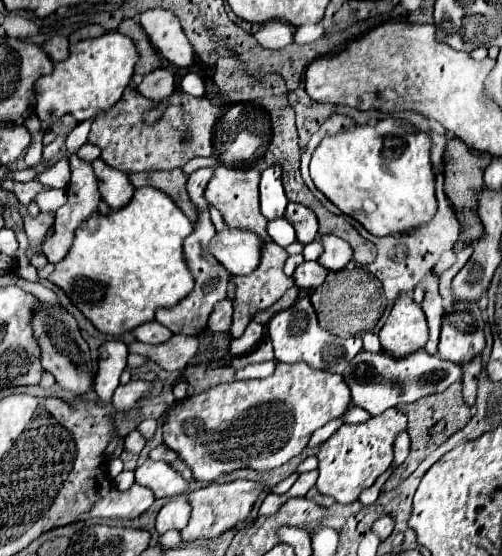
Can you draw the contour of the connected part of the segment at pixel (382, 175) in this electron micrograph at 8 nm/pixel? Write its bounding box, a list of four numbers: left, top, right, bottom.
[310,119,436,237]

